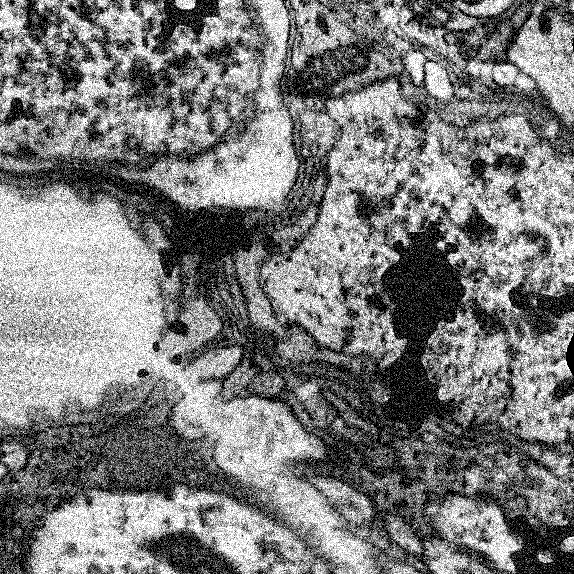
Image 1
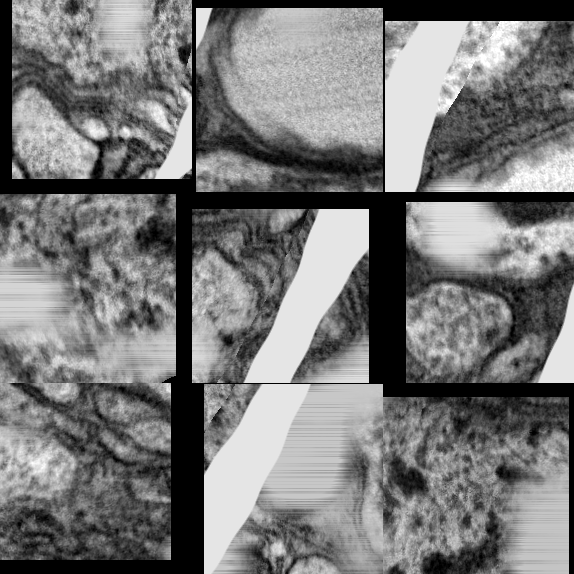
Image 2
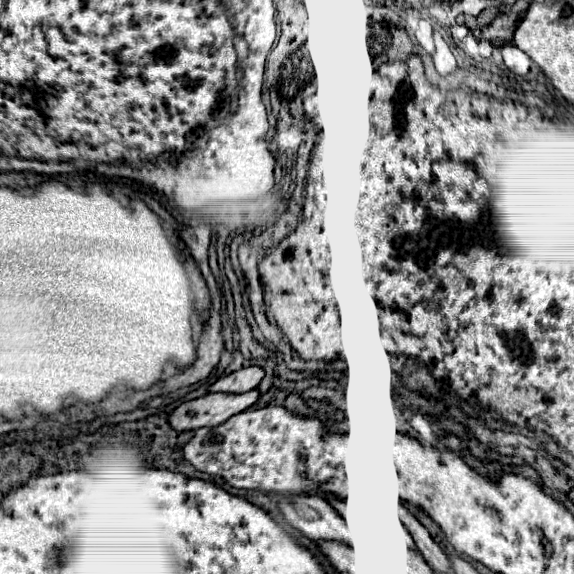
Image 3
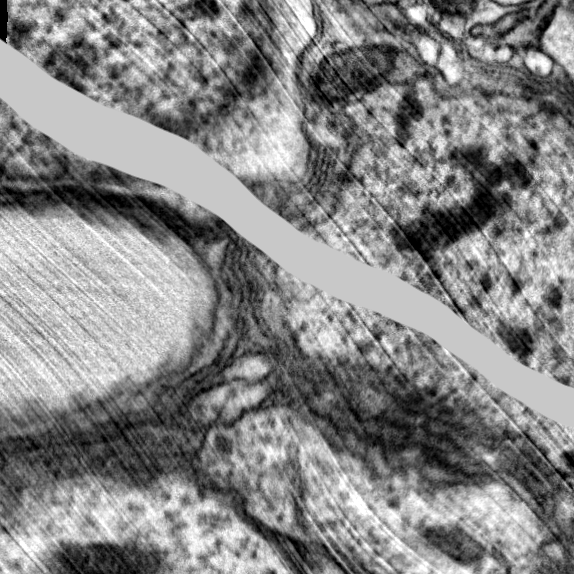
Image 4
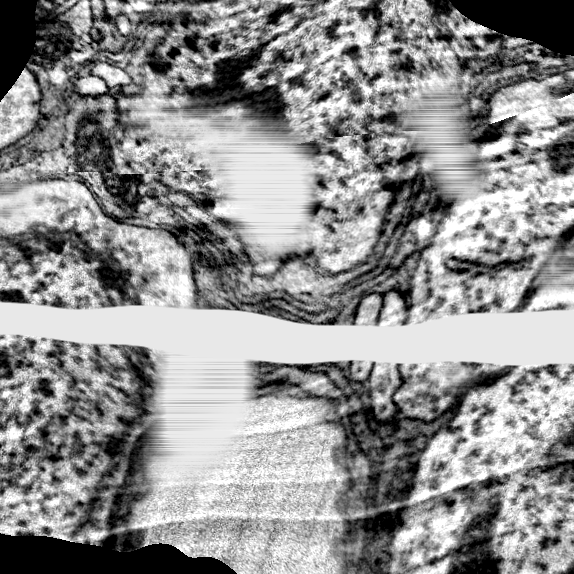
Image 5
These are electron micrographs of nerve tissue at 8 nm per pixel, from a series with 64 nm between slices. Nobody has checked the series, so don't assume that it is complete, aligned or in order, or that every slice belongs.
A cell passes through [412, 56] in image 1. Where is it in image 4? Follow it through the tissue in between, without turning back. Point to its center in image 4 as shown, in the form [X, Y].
[428, 48]

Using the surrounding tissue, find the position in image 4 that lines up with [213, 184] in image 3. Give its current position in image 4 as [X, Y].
[249, 167]

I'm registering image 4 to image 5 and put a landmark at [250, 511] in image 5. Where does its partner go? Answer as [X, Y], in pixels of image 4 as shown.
[46, 304]

